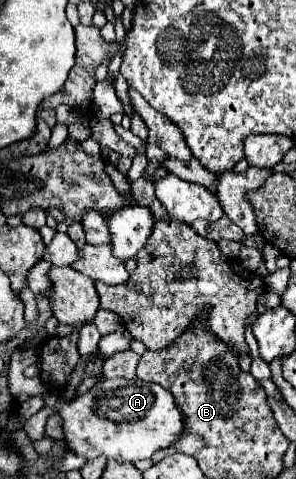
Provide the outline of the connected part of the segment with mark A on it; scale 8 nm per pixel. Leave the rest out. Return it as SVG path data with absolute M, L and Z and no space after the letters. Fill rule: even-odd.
M102 379L88 393L84 393L72 401L64 401L60 397L48 393L44 393L43 396L46 406L56 407L64 421L68 449L86 459L112 457L118 463L124 463L124 461L134 463L138 459L150 459L154 451L176 443L186 429L184 413L180 413L180 407L178 407L174 395L170 391L166 391L164 387L160 387L158 383L148 383L142 379Z

